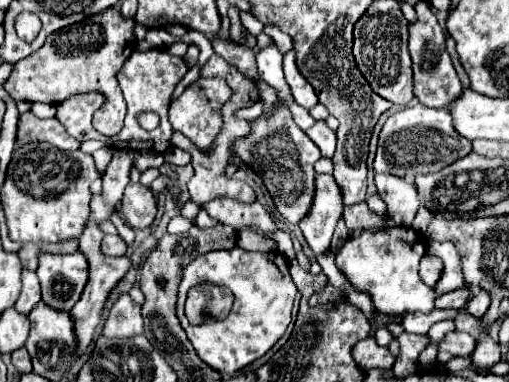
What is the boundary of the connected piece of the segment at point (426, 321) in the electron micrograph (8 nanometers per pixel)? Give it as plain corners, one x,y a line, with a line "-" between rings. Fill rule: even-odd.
431,311
429,315
423,315
423,313
411,313
411,315
403,315
403,327
405,331
411,331
411,333
427,333
431,329
431,325
435,325
437,321
443,321
443,319
453,319
457,315
457,311

